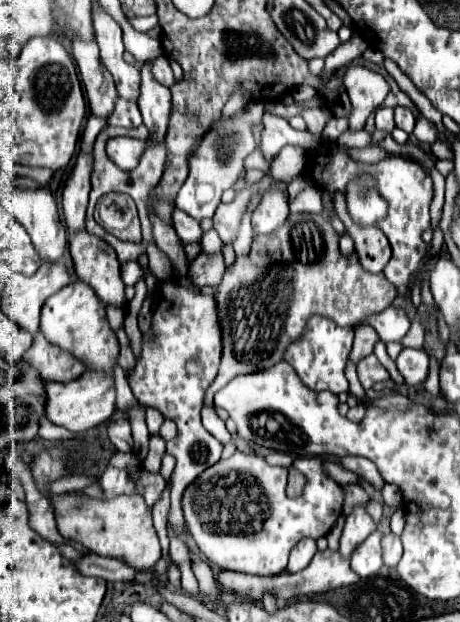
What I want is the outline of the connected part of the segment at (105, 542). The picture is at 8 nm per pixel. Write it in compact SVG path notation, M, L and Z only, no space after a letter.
M53 496L57 530L63 538L81 542L91 552L105 558L121 558L129 562L135 570L151 568L161 558L159 540L153 528L151 508L145 504L143 496L117 496L111 500L95 500L87 496Z

